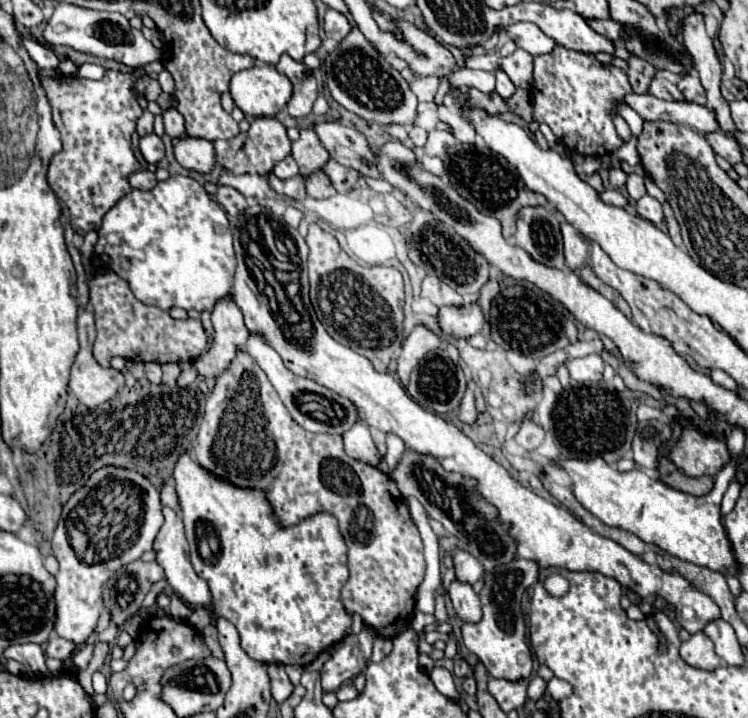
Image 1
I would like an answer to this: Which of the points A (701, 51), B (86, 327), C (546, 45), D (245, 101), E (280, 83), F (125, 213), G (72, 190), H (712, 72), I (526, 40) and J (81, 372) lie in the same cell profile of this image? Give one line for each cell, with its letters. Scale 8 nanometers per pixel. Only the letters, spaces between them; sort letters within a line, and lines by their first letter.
A H
B J
C I
D E
F
G

